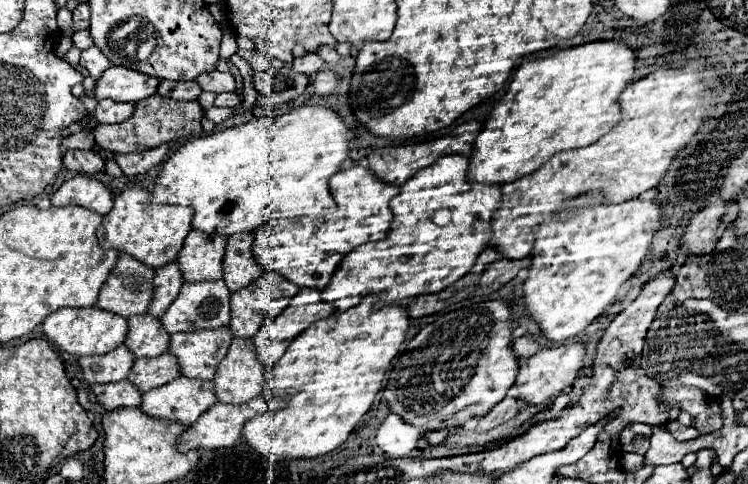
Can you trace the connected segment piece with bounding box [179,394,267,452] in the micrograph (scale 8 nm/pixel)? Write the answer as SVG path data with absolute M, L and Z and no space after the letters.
M257 396L249 402L243 404L225 404L225 402L217 402L213 404L205 414L199 416L199 420L195 424L191 424L179 438L179 450L187 452L193 448L229 448L233 446L239 438L241 438L241 430L245 426L247 420L251 420L257 414L265 414L267 412L267 400L265 396Z

